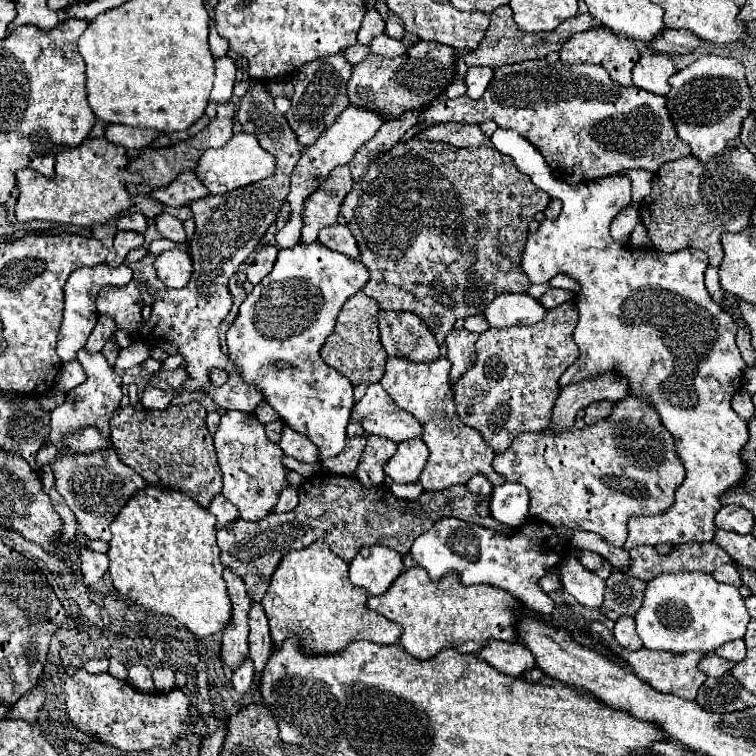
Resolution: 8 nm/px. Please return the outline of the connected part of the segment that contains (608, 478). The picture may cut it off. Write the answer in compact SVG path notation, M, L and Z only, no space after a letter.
M625 397L615 403L613 413L583 429L567 429L559 435L523 433L515 437L511 447L495 455L493 469L511 483L521 483L531 493L529 513L537 519L545 519L551 525L565 525L569 529L581 529L601 535L607 543L623 547L627 539L627 521L641 515L661 515L675 501L675 489L685 479L685 469L675 453L673 437L659 421L659 415L649 407L645 399Z

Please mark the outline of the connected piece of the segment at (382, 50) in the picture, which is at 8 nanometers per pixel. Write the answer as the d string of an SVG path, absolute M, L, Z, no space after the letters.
M385 33L379 35L379 37L375 37L373 43L371 43L371 53L383 55L383 57L399 57L399 55L403 55L405 51L407 51L407 47L405 47L401 41L391 39L391 37L387 37Z

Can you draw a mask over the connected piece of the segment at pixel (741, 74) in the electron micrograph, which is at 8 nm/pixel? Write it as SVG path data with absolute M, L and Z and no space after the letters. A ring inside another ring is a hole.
M701 55L693 65L677 71L671 79L671 91L667 95L667 109L671 113L671 121L685 145L691 147L691 155L699 159L699 163L707 163L711 157L719 155L727 143L741 133L741 123L749 115L751 109L751 91L745 81L745 69L737 59L721 57L721 55Z

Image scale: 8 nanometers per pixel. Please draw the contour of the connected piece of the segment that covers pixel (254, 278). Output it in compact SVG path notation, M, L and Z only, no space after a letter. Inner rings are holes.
M261 245L259 251L255 253L255 261L247 267L247 281L257 285L273 269L277 253L279 249L275 245Z

